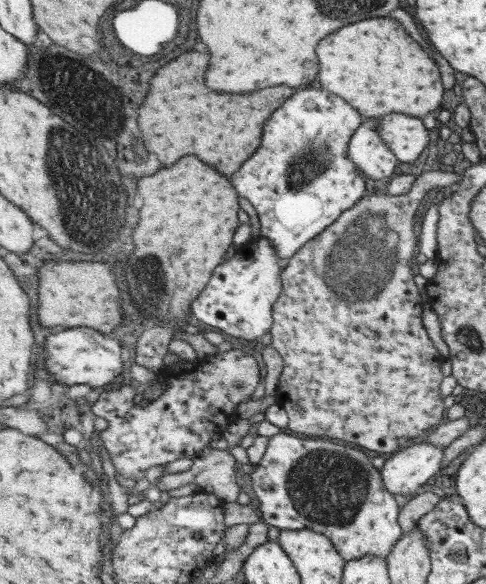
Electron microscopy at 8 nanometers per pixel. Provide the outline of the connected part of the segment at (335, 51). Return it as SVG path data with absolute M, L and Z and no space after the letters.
M394 18L350 24L326 38L318 54L322 54L322 84L346 98L367 118L400 113L425 119L443 106L446 90L440 66Z

